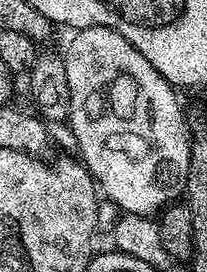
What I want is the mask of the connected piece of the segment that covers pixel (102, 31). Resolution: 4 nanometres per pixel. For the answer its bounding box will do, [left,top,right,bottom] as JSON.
[64,27,190,216]

